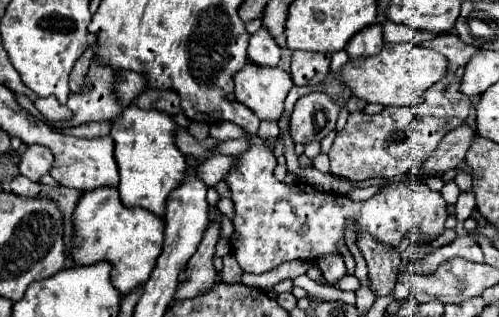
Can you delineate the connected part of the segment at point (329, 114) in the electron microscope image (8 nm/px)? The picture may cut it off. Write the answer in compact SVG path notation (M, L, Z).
M307 93L297 99L291 113L289 133L293 143L313 143L321 141L329 131L335 129L339 107L329 99L327 93Z

